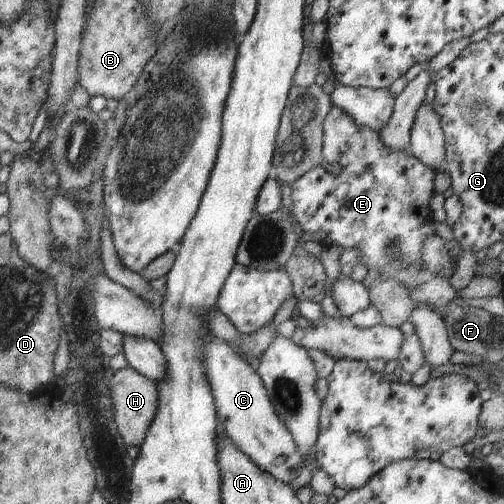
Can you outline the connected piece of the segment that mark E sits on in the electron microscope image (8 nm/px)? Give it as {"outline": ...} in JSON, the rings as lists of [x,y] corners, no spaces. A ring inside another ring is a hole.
{"outline":[[[331,106],[322,122],[321,156],[324,166],[309,168],[299,176],[291,188],[292,218],[297,221],[302,232],[313,234],[322,248],[339,246],[339,248],[361,248],[358,260],[365,270],[375,270],[378,278],[393,278],[407,291],[417,288],[422,282],[417,276],[409,274],[409,266],[421,266],[421,246],[426,238],[433,236],[431,230],[432,216],[429,210],[429,196],[434,192],[433,170],[421,164],[409,150],[391,152],[385,150],[379,142],[378,133],[371,128],[357,126],[351,116]]]}

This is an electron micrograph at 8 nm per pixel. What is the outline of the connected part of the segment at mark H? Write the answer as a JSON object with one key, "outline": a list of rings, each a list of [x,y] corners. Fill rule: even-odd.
{"outline":[[[128,365],[113,372],[111,380],[105,384],[105,388],[107,396],[115,405],[115,418],[121,436],[128,445],[140,447],[145,442],[147,432],[150,431],[155,416],[158,415],[158,384]]]}

